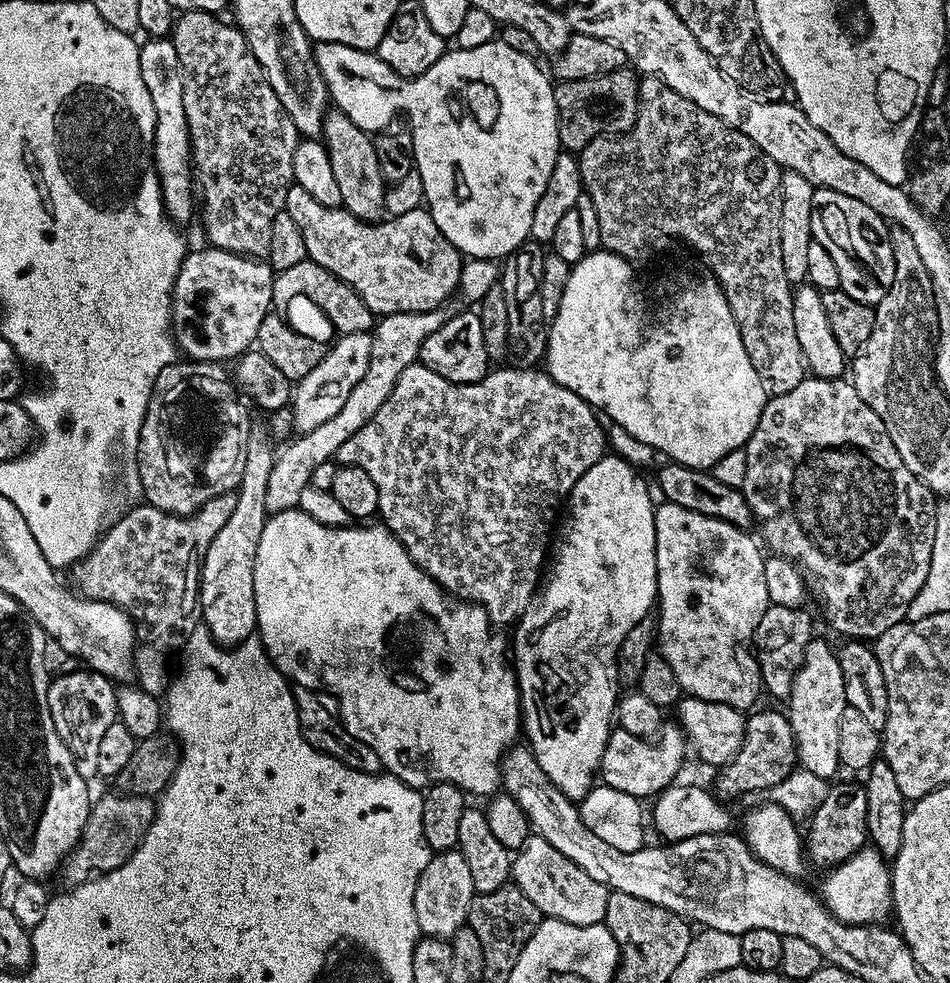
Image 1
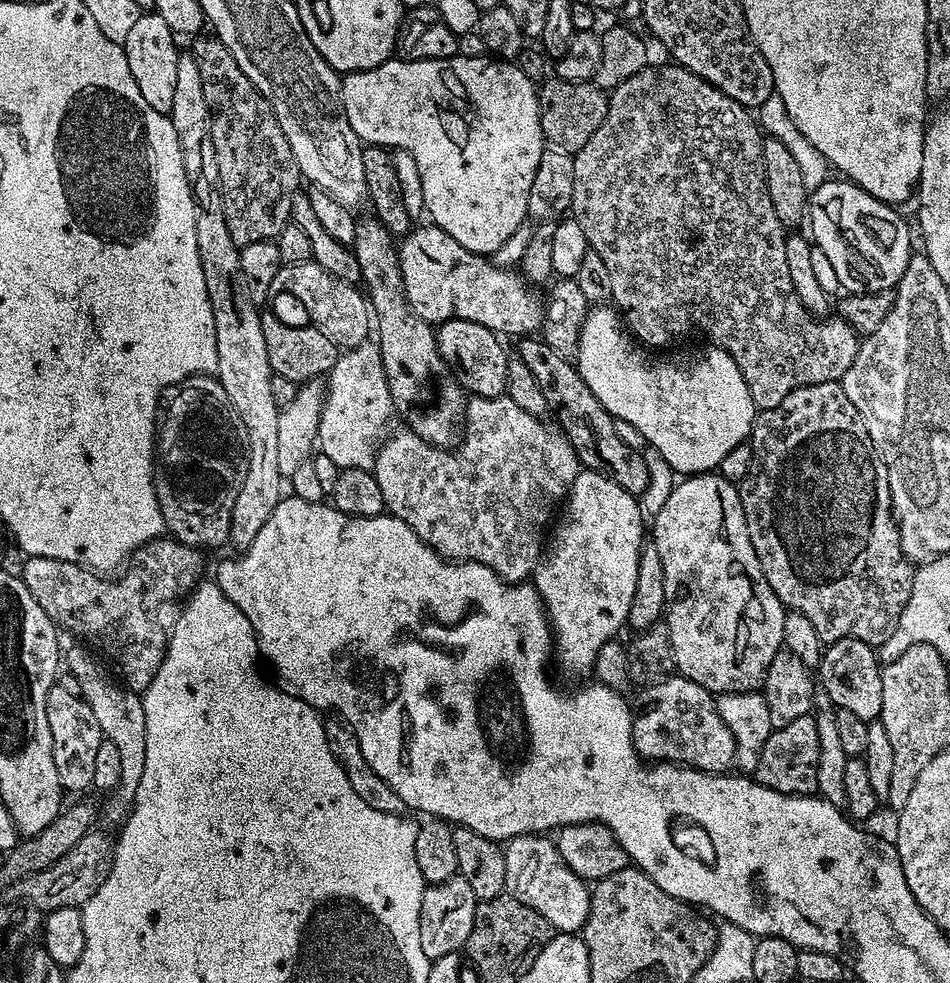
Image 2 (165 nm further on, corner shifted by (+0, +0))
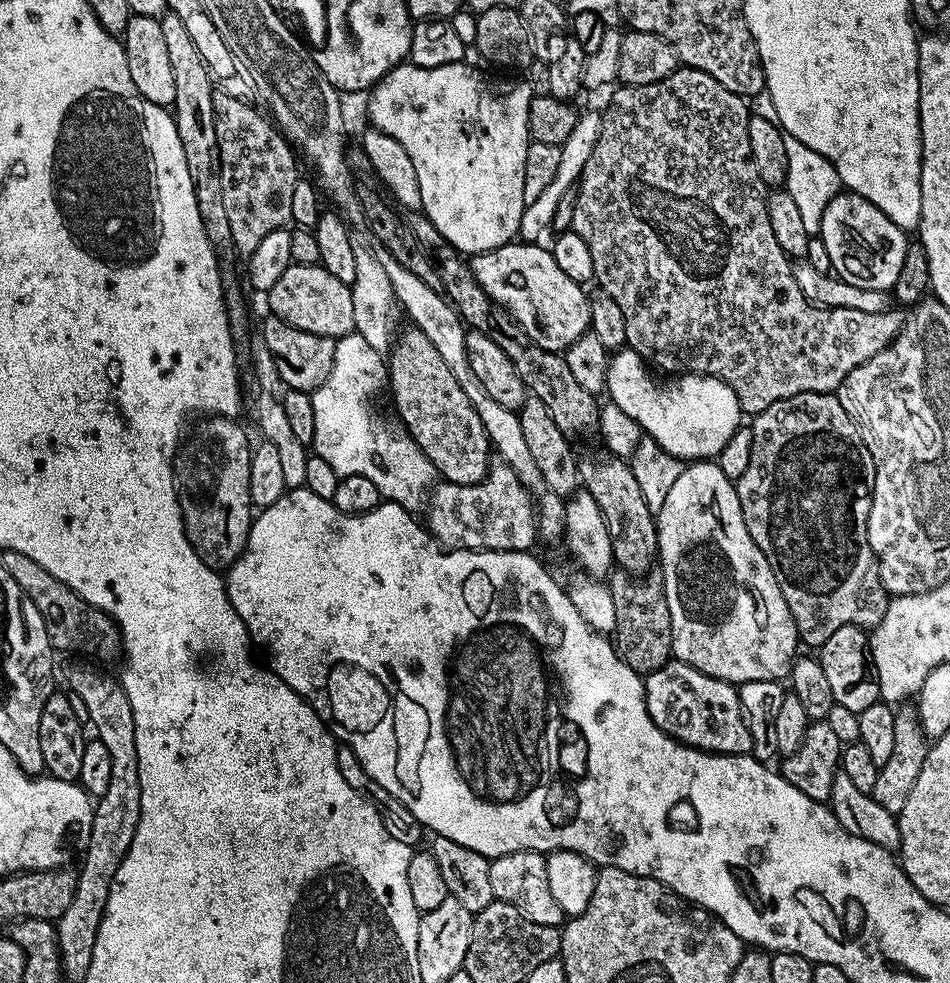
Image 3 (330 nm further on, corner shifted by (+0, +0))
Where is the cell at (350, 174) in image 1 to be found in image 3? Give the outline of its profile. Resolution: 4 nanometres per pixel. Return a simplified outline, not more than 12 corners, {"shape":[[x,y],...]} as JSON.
{"shape":[[422,330],[386,360],[408,433],[447,482],[474,485],[491,440]]}

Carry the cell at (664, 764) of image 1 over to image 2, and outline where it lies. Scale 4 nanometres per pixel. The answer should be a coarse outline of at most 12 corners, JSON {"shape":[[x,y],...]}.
{"shape":[[679,674],[632,718],[641,760],[735,765],[713,693]]}

